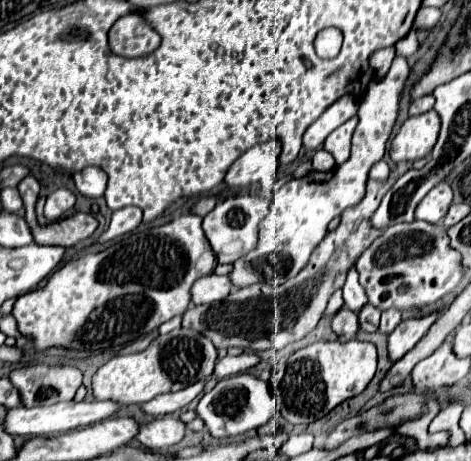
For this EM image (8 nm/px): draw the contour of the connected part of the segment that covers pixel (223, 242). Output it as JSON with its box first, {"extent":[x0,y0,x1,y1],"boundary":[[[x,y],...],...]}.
{"extent":[203,195,263,263],"boundary":[[[237,195],[219,203],[203,219],[203,231],[219,259],[219,263],[235,263],[239,257],[247,255],[259,237],[259,223],[263,219],[261,199],[257,195]]]}

